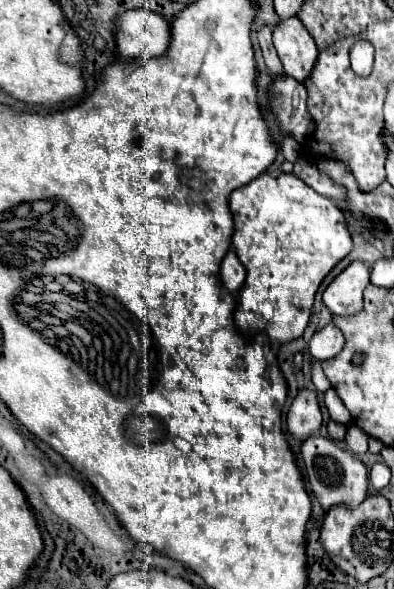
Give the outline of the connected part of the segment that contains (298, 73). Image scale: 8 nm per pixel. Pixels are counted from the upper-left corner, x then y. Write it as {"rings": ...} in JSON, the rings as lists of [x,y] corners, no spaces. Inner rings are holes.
{"rings":[[[293,16],[281,20],[273,28],[273,42],[285,68],[285,74],[303,84],[315,68],[317,46],[313,44],[313,38],[299,22],[299,18]]]}

